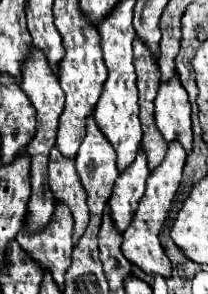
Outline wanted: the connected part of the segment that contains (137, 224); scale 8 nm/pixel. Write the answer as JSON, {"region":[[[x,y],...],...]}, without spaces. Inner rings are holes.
{"region":[[[179,142],[169,144],[165,160],[149,176],[145,196],[139,202],[139,208],[137,208],[137,214],[135,214],[131,226],[123,232],[123,244],[121,244],[123,256],[131,264],[139,266],[145,274],[159,274],[163,278],[171,276],[171,262],[165,256],[165,250],[163,250],[163,246],[159,242],[159,230],[163,228],[167,212],[171,210],[173,198],[175,198],[175,194],[177,194],[177,190],[181,186],[181,172],[183,172],[183,166],[185,166],[185,158],[187,158],[187,154],[185,154],[185,150],[181,150]]]}

